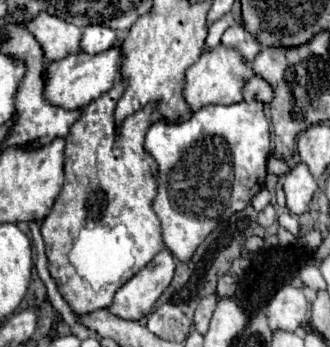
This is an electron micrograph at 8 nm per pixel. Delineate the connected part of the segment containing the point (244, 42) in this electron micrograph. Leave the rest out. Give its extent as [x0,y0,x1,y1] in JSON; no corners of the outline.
[222,24,260,62]

